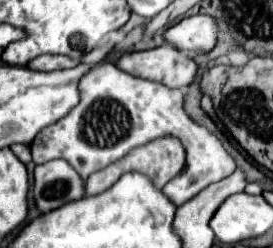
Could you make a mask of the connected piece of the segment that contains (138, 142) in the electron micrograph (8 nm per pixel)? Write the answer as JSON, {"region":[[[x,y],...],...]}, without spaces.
{"region":[[[101,62],[79,80],[79,94],[79,104],[65,118],[41,130],[39,136],[31,142],[35,164],[63,158],[85,180],[89,174],[113,164],[131,148],[143,146],[147,140],[175,136],[181,140],[187,152],[187,164],[179,176],[175,176],[173,180],[169,180],[169,184],[161,188],[161,192],[175,206],[185,204],[203,188],[227,178],[237,168],[219,138],[187,116],[187,112],[183,110],[183,90],[171,90],[159,82],[135,78],[119,70],[113,62]]]}

